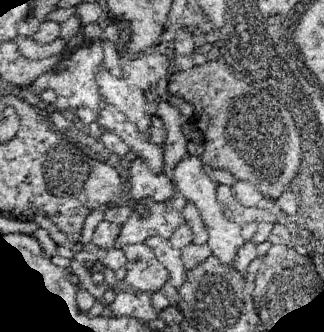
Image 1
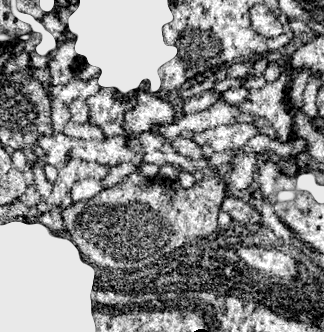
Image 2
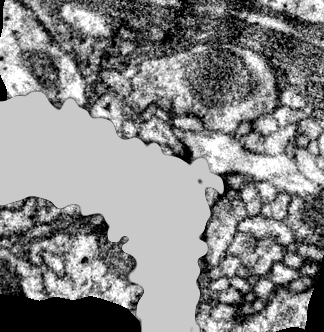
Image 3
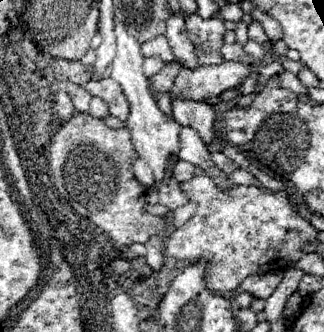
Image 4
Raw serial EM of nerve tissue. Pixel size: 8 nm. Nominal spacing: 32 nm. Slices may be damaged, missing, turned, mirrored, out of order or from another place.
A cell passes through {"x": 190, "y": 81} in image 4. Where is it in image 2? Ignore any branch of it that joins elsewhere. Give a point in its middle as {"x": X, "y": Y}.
{"x": 115, "y": 96}

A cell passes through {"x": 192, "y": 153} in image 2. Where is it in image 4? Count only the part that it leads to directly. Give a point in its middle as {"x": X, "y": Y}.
{"x": 182, "y": 171}

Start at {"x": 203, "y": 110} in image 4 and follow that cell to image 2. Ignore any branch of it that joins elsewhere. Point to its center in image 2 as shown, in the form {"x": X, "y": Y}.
{"x": 149, "y": 110}

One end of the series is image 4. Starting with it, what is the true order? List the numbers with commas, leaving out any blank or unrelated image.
4, 3, 1, 2

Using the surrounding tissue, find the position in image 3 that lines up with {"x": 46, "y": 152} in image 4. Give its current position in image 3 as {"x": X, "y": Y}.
{"x": 263, "y": 56}

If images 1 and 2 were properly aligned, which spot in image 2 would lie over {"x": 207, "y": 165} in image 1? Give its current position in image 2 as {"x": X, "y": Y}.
{"x": 128, "y": 173}

